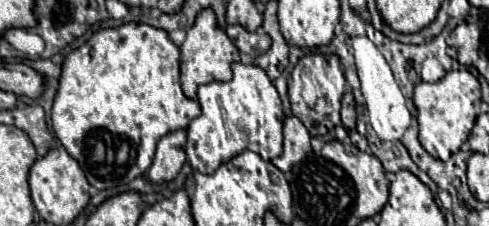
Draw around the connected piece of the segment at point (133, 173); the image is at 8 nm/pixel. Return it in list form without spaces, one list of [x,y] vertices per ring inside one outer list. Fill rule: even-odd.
[[[134,22],[122,24],[118,28],[100,30],[100,32],[92,34],[92,38],[82,48],[78,48],[78,50],[74,50],[66,56],[66,60],[62,64],[60,88],[56,92],[56,100],[54,100],[54,106],[52,106],[52,126],[54,126],[54,132],[60,140],[60,144],[66,148],[66,152],[84,168],[84,174],[86,174],[86,180],[90,182],[90,186],[94,186],[96,190],[110,190],[110,188],[116,188],[120,184],[128,184],[130,180],[134,180],[138,176],[144,176],[146,170],[150,168],[152,160],[154,160],[154,150],[156,150],[158,140],[162,136],[174,132],[174,130],[188,128],[190,120],[200,116],[200,104],[196,100],[186,98],[182,88],[180,88],[180,68],[178,66],[180,66],[180,48],[168,38],[168,32],[152,28],[148,24],[134,24]]]

